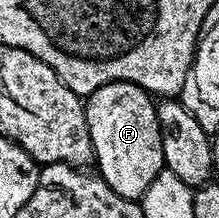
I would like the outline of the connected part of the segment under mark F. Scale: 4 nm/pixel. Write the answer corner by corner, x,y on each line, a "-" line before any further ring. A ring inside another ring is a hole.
114,81
96,85
85,97
87,126
95,152
94,164
99,165
98,176
103,178
117,195
139,201
143,193
157,179
165,167
163,133
159,129
159,111
152,94
128,81

